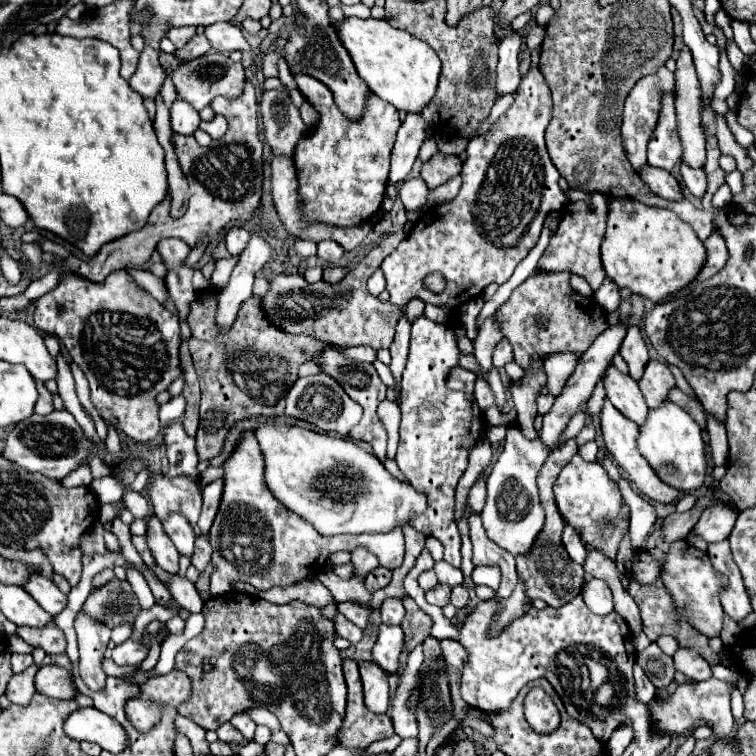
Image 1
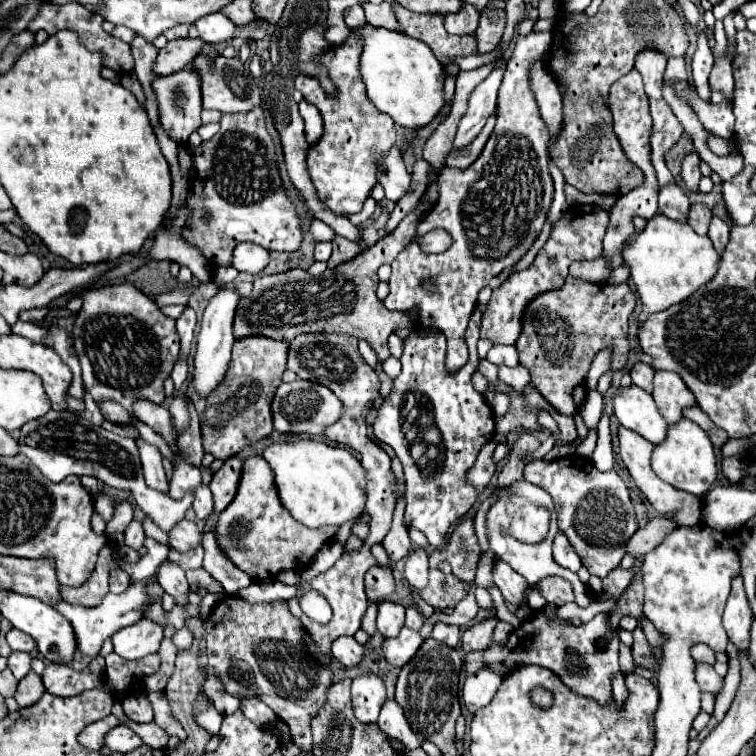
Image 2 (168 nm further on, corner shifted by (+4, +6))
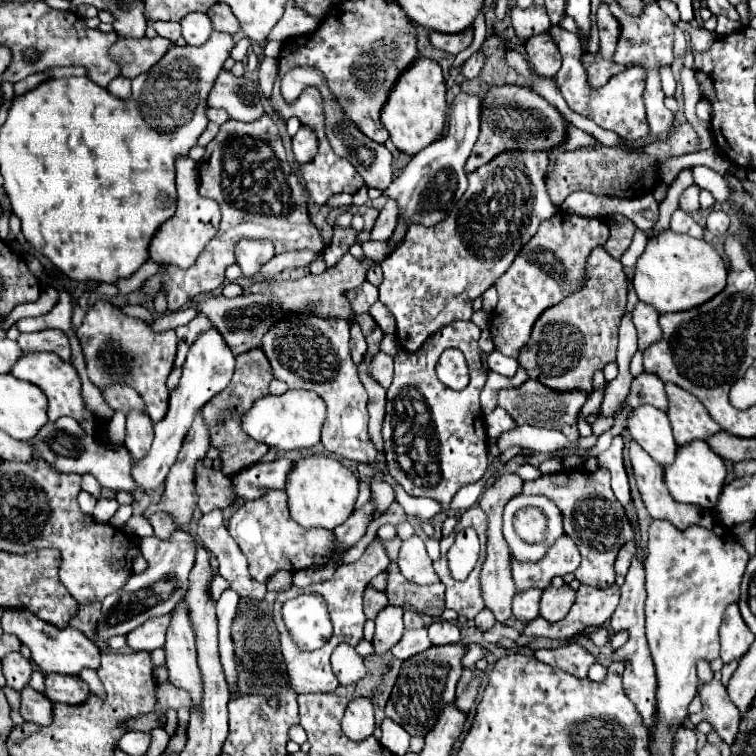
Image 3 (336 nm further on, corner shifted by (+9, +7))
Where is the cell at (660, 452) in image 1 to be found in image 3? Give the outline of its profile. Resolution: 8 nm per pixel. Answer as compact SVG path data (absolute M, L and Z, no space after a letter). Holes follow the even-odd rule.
M688 441L684 445L678 445L674 463L664 467L664 483L676 501L702 505L706 509L712 509L714 501L718 501L718 493L722 491L724 479L726 465L722 457L718 457L706 441Z

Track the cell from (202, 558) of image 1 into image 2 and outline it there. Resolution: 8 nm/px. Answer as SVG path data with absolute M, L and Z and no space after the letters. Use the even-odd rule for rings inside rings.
M191 520L179 522L179 526L175 526L175 530L171 530L171 534L167 536L169 536L169 546L179 552L187 552L189 548L195 548L197 544L201 544L201 538L203 538L195 522Z

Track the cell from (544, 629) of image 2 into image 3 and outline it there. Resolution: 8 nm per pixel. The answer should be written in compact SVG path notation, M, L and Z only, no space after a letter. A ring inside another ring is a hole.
M570 643L560 649L538 649L534 657L550 667L558 667L566 673L572 673L574 677L588 677L590 665L596 663L596 657L578 643Z

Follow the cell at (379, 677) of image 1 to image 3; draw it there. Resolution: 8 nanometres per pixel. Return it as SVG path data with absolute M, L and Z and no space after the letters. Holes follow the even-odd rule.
M354 697L350 699L344 719L342 719L342 731L352 741L362 741L374 733L374 701L372 697Z

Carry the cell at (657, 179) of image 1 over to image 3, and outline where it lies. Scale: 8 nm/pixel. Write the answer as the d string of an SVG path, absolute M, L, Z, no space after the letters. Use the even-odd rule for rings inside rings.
M676 209L672 213L672 219L670 219L670 229L676 231L676 233L686 233L686 235L692 235L692 237L698 237L702 239L704 237L704 231L702 227L682 209Z

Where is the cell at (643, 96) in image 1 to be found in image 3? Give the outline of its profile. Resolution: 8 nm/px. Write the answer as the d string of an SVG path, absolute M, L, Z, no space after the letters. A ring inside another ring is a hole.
M552 27L550 35L554 43L558 45L562 53L562 67L556 75L556 81L560 85L560 91L568 103L568 107L588 119L592 119L596 125L602 129L614 131L622 135L626 141L636 141L642 139L650 133L648 121L646 121L646 111L644 111L644 101L642 101L642 89L644 89L644 69L638 67L626 67L622 73L614 75L604 87L592 89L586 81L586 71L580 63L582 55L582 45L576 33L570 33L562 27Z

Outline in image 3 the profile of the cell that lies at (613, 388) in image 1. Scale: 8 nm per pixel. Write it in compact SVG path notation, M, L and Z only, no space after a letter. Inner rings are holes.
M640 405L628 415L628 433L632 439L660 465L670 465L674 461L676 441L664 411L652 405Z

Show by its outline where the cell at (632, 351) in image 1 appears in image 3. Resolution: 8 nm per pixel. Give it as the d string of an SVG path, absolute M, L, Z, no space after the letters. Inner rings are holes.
M642 371L638 377L634 377L630 393L628 393L630 407L638 407L644 403L654 405L662 411L668 409L668 399L664 393L662 379L658 379L658 375L654 375L654 373L646 373L646 371Z

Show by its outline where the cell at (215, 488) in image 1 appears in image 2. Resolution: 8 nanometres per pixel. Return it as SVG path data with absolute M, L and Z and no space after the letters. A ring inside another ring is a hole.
M233 456L231 460L227 460L223 468L215 472L211 486L209 486L213 492L213 500L215 500L215 512L213 512L215 518L225 510L225 506L231 504L231 498L235 498L241 472L243 472L243 458L239 456Z

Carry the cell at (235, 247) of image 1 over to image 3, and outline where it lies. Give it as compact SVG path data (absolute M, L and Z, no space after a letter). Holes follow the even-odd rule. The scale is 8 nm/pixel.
M242 239L236 243L236 263L242 269L244 277L254 277L272 257L274 245L270 245L270 241Z

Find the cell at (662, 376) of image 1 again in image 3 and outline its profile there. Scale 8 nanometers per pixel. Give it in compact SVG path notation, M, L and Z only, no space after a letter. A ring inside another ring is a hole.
M666 381L664 391L668 395L668 419L676 443L686 443L692 439L706 439L718 433L720 427L706 413L706 407L688 391Z

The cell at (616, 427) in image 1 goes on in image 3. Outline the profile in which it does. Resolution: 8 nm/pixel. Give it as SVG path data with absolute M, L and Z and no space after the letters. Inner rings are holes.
M630 441L628 453L630 453L630 463L632 463L636 485L640 489L642 501L644 501L648 513L652 515L652 519L666 519L666 521L670 521L678 529L688 529L690 525L700 525L700 527L714 527L716 525L716 517L714 517L712 511L702 509L700 505L678 503L678 501L674 501L670 497L670 493L666 493L666 485L662 485L662 465L658 465L636 441Z

